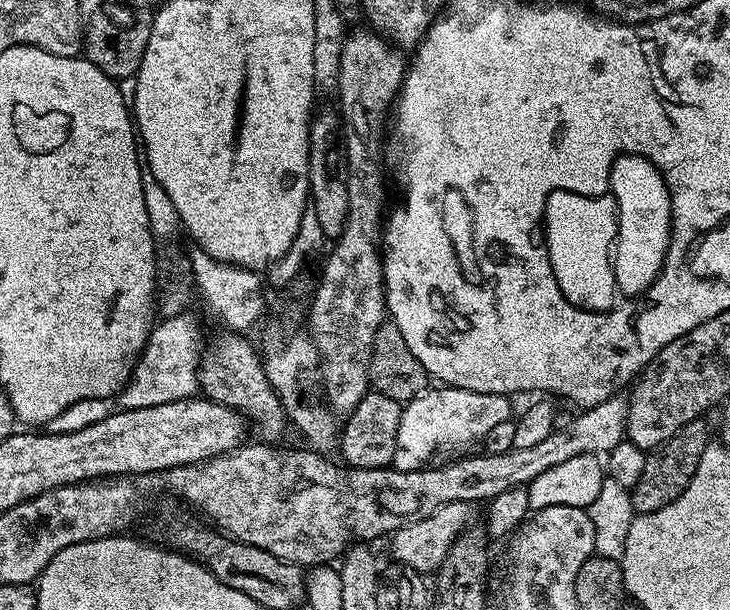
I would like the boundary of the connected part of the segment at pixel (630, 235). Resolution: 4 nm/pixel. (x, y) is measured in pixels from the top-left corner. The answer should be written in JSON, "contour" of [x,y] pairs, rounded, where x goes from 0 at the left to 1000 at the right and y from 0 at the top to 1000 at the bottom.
{"contour":[[[855,251],[837,272],[834,316],[844,328],[845,379],[840,439],[845,477],[870,489],[885,477],[908,444],[919,387],[921,326],[910,289],[892,262]]]}

